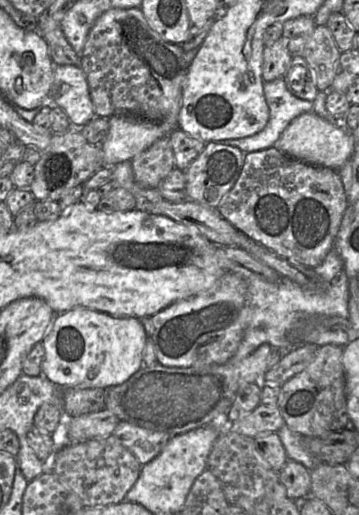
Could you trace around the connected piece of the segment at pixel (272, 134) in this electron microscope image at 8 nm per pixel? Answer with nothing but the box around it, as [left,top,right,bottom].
[213,78,313,153]

